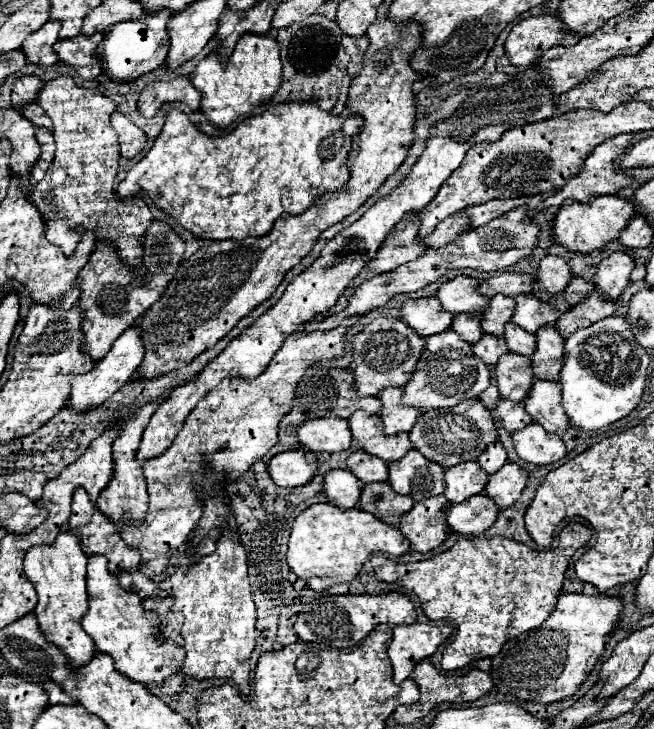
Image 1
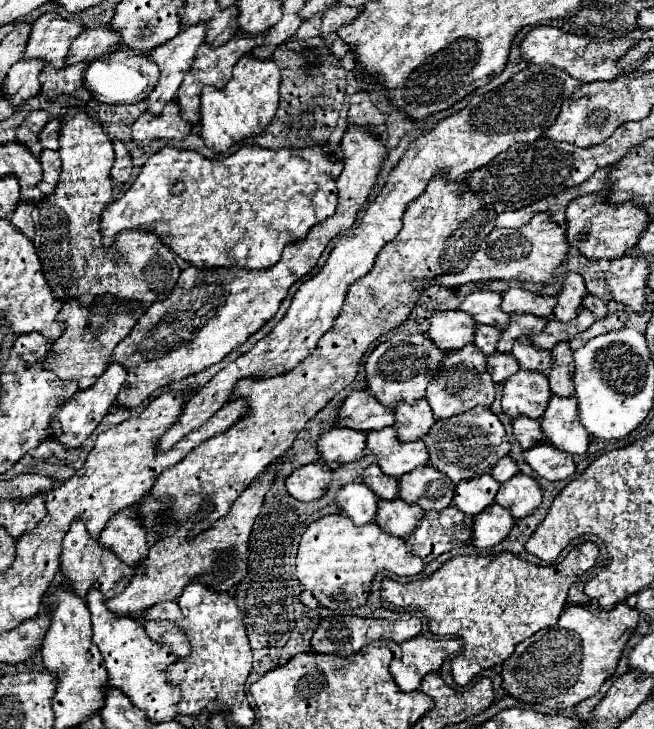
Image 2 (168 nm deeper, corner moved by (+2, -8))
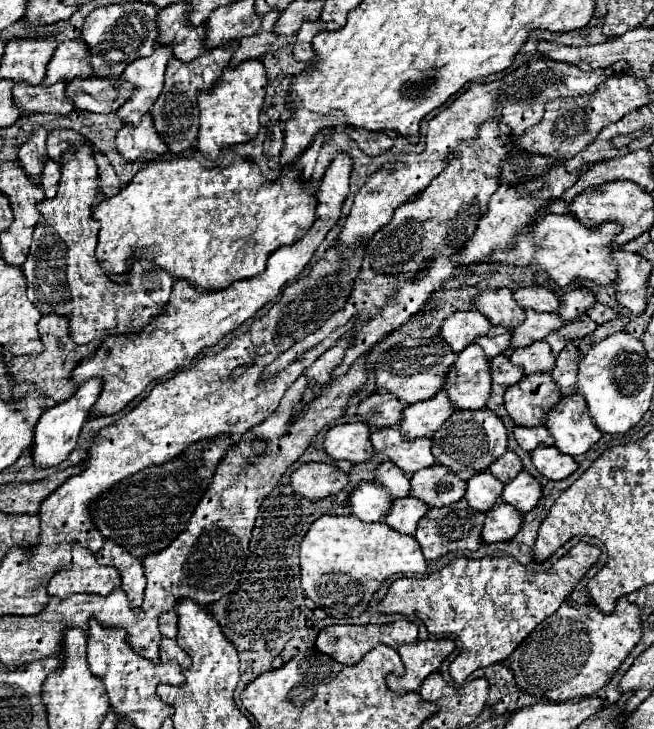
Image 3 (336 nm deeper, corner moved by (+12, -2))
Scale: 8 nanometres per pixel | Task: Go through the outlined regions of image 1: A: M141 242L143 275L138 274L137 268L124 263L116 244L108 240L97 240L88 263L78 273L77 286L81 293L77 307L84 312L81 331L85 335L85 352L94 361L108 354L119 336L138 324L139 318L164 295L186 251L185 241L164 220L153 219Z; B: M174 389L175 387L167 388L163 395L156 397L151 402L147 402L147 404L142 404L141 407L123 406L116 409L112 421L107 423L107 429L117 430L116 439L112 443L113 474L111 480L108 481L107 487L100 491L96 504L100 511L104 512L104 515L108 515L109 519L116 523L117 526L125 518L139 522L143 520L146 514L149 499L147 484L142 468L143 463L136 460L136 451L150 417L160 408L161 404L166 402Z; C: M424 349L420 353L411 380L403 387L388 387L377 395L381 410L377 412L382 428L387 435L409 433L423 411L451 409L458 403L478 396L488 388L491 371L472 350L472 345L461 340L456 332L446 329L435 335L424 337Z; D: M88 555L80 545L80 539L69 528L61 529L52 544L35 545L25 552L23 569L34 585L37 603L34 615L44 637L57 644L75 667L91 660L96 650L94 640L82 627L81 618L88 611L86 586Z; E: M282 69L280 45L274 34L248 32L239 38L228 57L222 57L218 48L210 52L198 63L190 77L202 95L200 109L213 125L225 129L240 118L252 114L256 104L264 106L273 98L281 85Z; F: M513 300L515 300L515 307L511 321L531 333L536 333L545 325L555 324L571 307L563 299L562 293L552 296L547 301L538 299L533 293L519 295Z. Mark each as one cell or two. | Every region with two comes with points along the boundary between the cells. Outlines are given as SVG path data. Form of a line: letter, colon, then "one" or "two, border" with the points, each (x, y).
A: one
B: one
C: two, border (403, 387), (401, 400), (405, 404), (410, 404), (423, 410)
D: one
E: one
F: one

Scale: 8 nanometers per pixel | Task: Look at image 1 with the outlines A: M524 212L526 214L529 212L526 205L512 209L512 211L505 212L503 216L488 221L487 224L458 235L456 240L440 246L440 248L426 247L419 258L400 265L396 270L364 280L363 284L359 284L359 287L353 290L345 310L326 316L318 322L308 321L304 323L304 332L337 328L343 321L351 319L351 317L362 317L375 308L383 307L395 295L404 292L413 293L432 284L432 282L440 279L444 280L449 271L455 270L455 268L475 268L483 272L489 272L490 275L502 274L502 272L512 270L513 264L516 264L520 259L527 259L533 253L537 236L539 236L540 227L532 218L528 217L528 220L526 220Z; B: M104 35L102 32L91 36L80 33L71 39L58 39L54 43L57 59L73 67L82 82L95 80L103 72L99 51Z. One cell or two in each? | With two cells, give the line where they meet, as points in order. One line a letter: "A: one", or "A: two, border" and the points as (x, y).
A: one
B: one

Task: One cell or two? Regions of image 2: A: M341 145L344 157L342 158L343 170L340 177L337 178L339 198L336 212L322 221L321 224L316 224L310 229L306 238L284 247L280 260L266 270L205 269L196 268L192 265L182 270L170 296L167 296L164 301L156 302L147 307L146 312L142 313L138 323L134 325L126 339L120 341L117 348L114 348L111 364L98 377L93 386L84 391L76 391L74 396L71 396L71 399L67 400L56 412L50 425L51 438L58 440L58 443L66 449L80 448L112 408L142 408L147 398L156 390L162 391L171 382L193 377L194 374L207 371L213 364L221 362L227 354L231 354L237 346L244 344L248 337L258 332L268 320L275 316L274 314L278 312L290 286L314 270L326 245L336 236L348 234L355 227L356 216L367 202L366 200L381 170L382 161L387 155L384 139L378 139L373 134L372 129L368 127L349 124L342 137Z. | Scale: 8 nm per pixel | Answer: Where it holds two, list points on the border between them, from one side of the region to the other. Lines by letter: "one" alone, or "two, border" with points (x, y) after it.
A: two, border (111, 362), (115, 361), (126, 373), (124, 381), (115, 395), (114, 406)

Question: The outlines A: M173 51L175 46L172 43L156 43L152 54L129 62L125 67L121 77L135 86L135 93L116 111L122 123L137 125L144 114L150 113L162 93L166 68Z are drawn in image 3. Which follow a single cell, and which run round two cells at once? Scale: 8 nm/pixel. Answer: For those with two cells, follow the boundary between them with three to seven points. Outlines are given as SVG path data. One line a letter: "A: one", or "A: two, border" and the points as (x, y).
A: one

